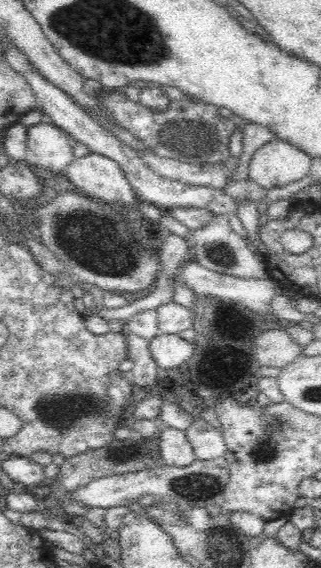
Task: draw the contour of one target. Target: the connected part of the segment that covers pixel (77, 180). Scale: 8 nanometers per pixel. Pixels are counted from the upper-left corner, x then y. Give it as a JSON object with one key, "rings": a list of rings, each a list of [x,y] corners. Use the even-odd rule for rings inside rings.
{"rings":[[[91,152],[80,158],[74,157],[65,174],[78,194],[111,205],[117,203],[115,206],[125,210],[135,208],[131,203],[138,198],[124,171],[116,161],[104,155]]]}

